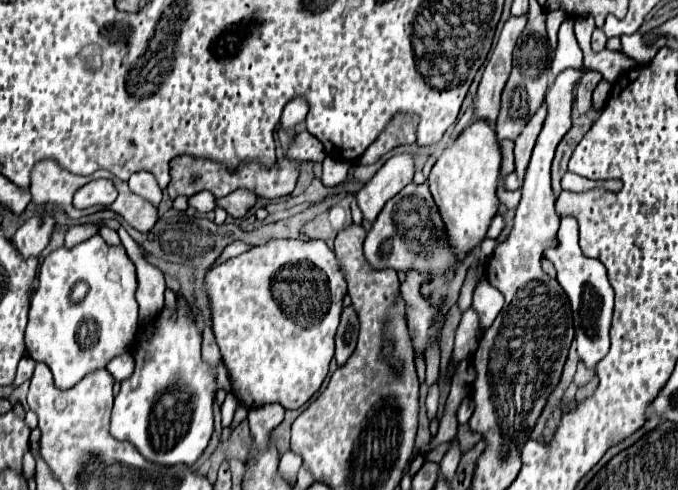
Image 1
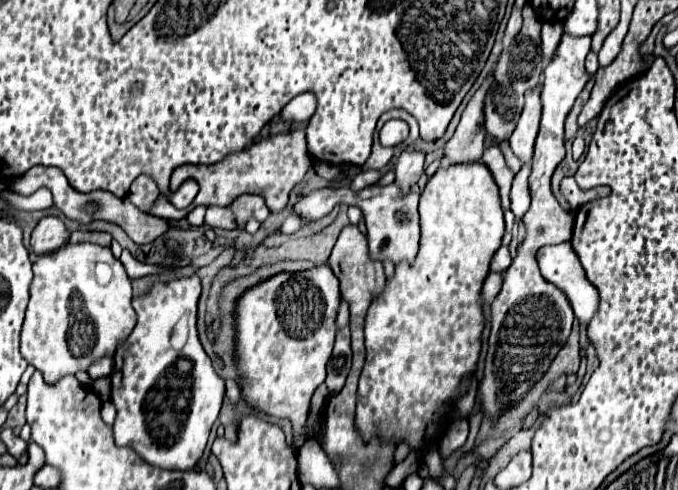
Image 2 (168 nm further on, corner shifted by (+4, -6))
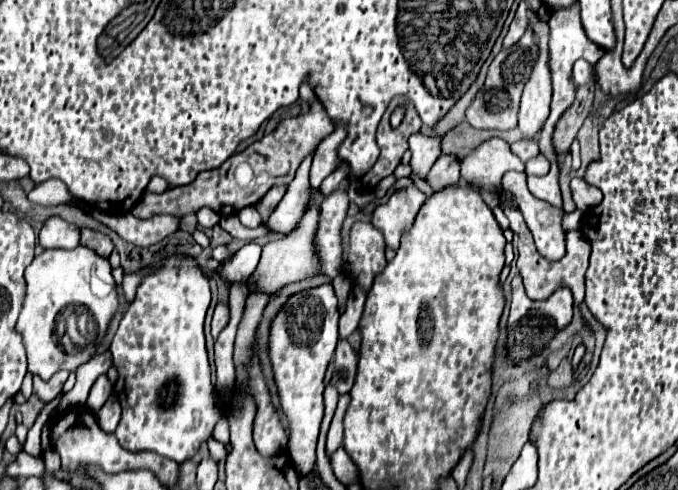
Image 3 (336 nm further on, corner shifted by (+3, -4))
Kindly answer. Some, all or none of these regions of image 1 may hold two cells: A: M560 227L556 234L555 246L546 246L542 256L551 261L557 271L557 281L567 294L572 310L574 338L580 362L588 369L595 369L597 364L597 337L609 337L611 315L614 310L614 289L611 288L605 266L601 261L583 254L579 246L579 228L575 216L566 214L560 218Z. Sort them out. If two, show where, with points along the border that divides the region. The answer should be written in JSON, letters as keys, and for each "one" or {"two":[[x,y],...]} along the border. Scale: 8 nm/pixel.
{"A":"one"}

